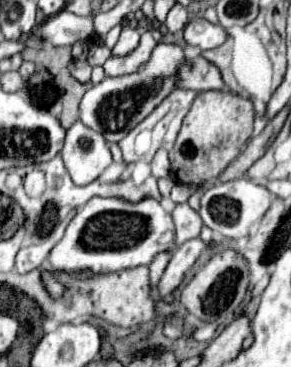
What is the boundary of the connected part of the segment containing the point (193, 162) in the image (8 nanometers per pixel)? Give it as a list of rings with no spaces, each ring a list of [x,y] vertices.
[[[222,91],[198,93],[192,109],[182,121],[182,129],[170,151],[174,181],[186,185],[202,185],[216,179],[224,171],[224,167],[244,149],[246,141],[252,135],[252,123],[254,107],[250,99]]]

